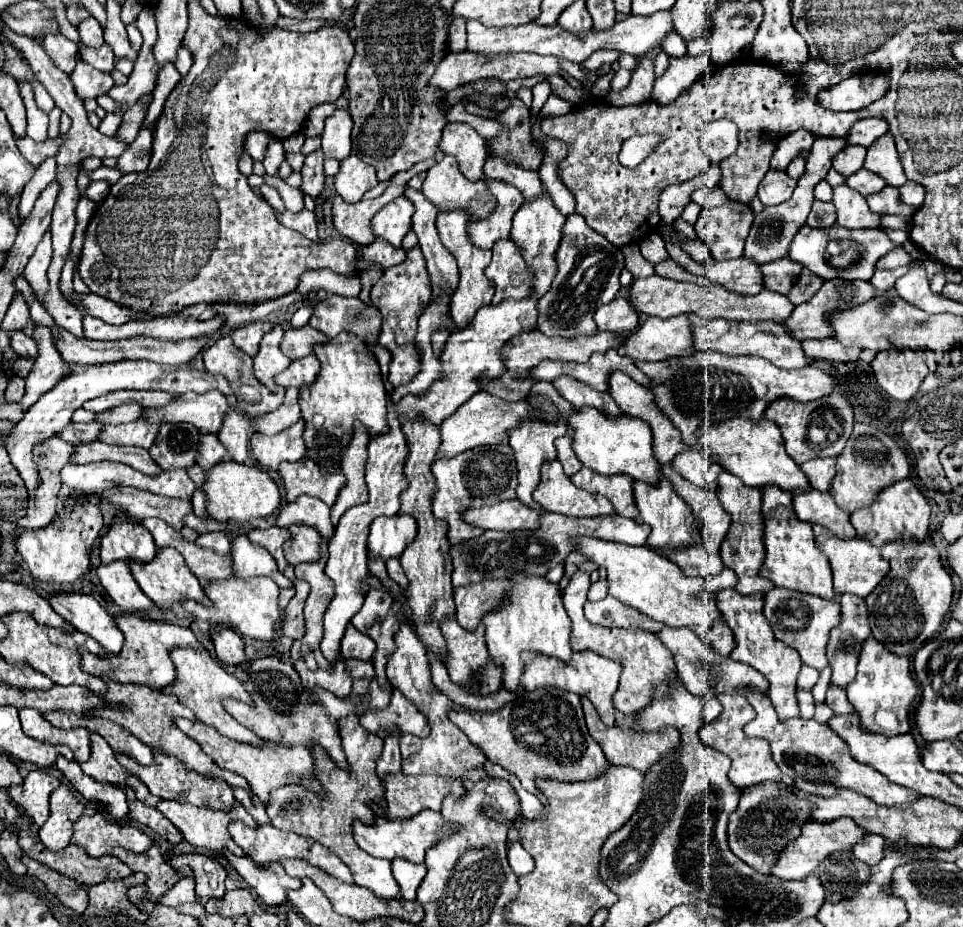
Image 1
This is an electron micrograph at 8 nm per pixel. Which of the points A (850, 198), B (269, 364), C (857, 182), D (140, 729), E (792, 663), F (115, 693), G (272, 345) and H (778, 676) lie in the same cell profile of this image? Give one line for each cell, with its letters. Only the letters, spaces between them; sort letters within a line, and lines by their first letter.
A
B G
C
D F
E H

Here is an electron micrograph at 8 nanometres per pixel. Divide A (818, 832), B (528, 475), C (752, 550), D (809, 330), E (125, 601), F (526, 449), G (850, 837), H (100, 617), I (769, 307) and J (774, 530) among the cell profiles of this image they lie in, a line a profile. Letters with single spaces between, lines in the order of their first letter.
A G
B F
C
D
E
H
I
J

